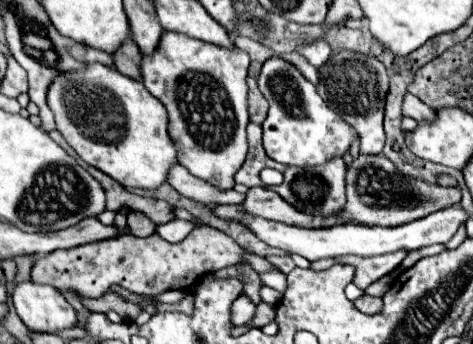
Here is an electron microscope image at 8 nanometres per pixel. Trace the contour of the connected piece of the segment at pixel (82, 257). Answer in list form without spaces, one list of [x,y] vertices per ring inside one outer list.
[[[198,224],[182,242],[172,244],[166,242],[160,234],[150,234],[146,238],[138,238],[134,234],[118,236],[110,240],[100,240],[92,244],[74,246],[68,250],[54,250],[46,256],[40,256],[32,264],[30,278],[36,284],[50,284],[58,290],[70,290],[82,298],[100,298],[112,286],[122,286],[132,294],[150,294],[158,296],[168,290],[190,290],[194,282],[202,278],[202,274],[216,272],[224,266],[232,266],[238,262],[248,262],[260,274],[278,270],[266,258],[256,256],[252,252],[244,252],[236,240],[226,236],[224,232]]]

